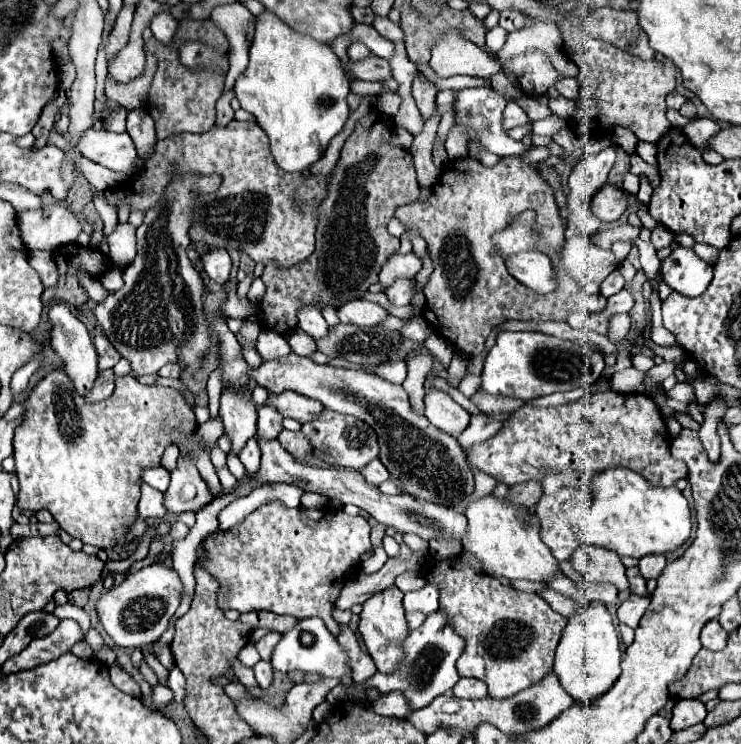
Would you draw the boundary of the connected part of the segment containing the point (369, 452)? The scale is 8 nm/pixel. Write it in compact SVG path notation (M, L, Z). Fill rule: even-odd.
M323 409L321 417L317 417L317 421L303 423L301 431L309 439L313 447L313 455L329 463L331 467L361 471L365 465L369 465L369 461L373 461L379 455L379 443L377 443L375 431L365 421L351 415L341 415L341 413Z

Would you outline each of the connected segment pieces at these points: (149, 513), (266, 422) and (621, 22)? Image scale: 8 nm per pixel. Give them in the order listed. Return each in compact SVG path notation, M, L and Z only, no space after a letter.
M143 485L141 487L141 501L139 501L139 515L137 519L163 519L165 515L165 507L163 507L163 493L149 487L149 485Z
M263 405L259 407L259 421L257 421L257 437L259 439L265 439L265 441L273 441L277 439L279 431L283 429L281 425L283 417L281 413L275 409L275 407L269 407L269 405Z
M597 7L585 21L585 29L593 39L611 43L639 59L653 59L655 51L649 47L649 41L643 29L637 23L633 11L617 11L611 7Z

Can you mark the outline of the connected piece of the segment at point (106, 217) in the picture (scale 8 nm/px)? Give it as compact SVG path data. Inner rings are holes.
M93 197L93 203L95 203L95 209L99 211L99 215L101 215L101 219L103 219L103 245L99 245L99 249L101 249L101 253L107 253L109 255L109 245L107 245L107 239L109 239L109 235L115 231L115 227L117 227L117 213L115 213L115 209L109 205L109 203L105 203L103 199L99 199L99 197Z

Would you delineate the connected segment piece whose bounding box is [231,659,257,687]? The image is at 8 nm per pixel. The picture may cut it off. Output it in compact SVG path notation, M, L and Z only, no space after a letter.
M233 659L233 661L231 661L231 671L235 673L235 677L237 677L243 685L247 685L247 687L257 685L255 675L253 675L253 669L251 669L251 667L241 665L241 661L239 661L239 659Z

